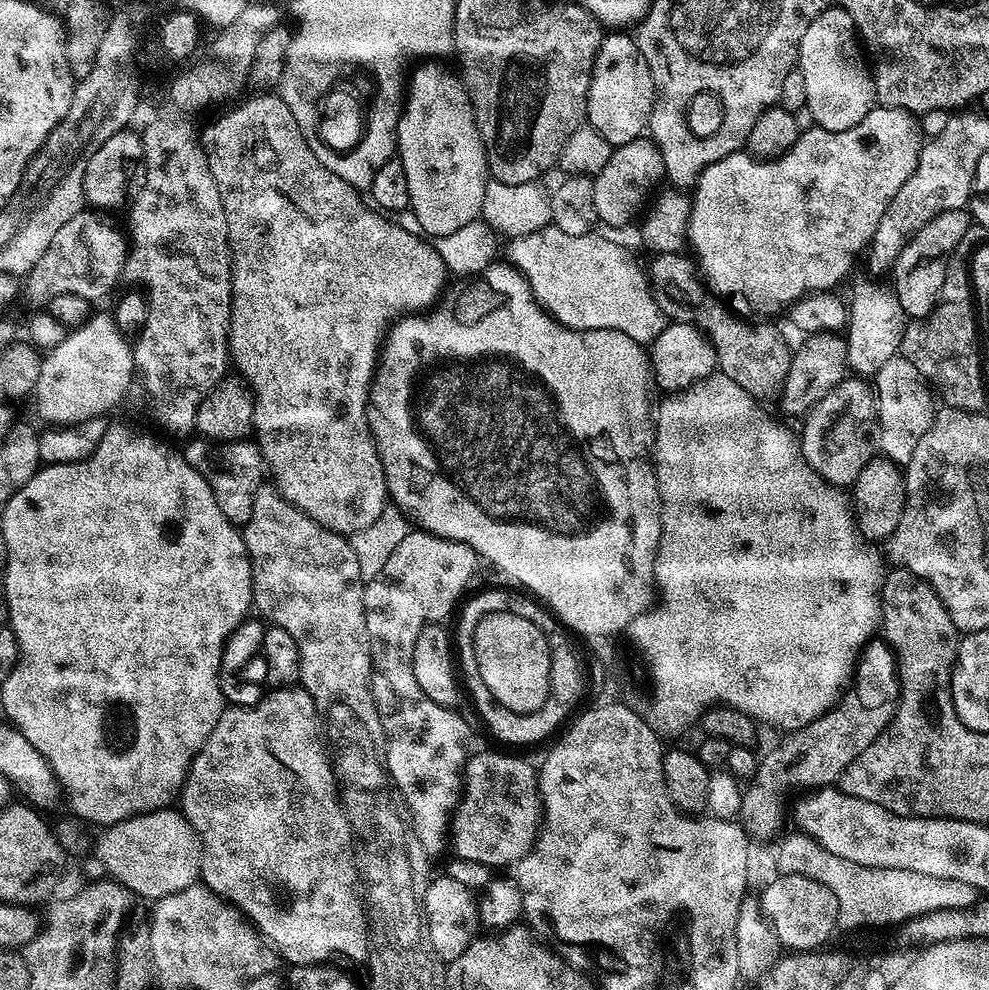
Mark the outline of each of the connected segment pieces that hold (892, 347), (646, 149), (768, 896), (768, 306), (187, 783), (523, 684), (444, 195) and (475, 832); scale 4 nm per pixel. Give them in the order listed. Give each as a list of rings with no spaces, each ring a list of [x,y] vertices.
[[[860,284],[853,290],[852,304],[850,300],[847,309],[848,367],[857,377],[875,377],[876,372],[880,371],[886,362],[898,356],[906,323],[902,306],[891,287],[882,288],[878,284]]]
[[[648,138],[617,145],[606,162],[606,166],[593,177],[594,206],[596,217],[601,225],[622,228],[628,225],[643,211],[652,187],[663,177],[663,164],[660,152]]]
[[[790,874],[789,876],[777,875],[777,880],[772,880],[764,888],[764,894],[759,895],[760,909],[763,910],[764,916],[770,922],[774,934],[780,939],[780,947],[792,952],[811,952],[820,950],[825,947],[824,944],[832,936],[832,931],[837,931],[838,925],[838,898],[822,882],[818,882],[809,876],[799,876]]]
[[[876,106],[873,107],[870,114],[866,114],[866,118],[862,118],[862,122],[850,126],[850,130],[831,132],[825,128],[813,126],[808,131],[801,131],[792,149],[773,159],[761,160],[747,151],[741,150],[731,152],[726,158],[714,162],[709,168],[705,168],[696,178],[694,185],[696,193],[691,193],[690,196],[692,209],[688,219],[688,234],[686,237],[687,247],[689,249],[692,247],[692,252],[696,255],[697,262],[700,263],[700,272],[704,275],[705,280],[703,280],[703,283],[717,297],[741,296],[748,303],[749,310],[757,312],[760,315],[757,317],[760,318],[772,318],[775,312],[781,311],[780,313],[783,313],[797,300],[801,300],[806,293],[827,292],[835,289],[835,284],[851,270],[856,255],[859,252],[861,255],[872,243],[874,230],[878,226],[878,222],[882,222],[882,214],[886,214],[886,206],[890,206],[894,194],[898,194],[898,190],[902,190],[906,178],[910,178],[910,174],[914,174],[916,163],[920,157],[922,139],[920,140],[920,132],[916,129],[916,124],[912,120],[915,120],[913,113],[906,112],[902,108]]]
[[[276,686],[259,697],[256,703],[248,708],[239,706],[225,707],[222,718],[218,718],[218,726],[210,730],[210,738],[198,750],[194,762],[190,766],[188,776],[184,779],[184,787],[178,797],[183,816],[193,824],[200,836],[201,862],[199,879],[207,888],[214,890],[228,903],[240,909],[256,931],[268,941],[278,953],[281,961],[289,960],[289,965],[326,964],[353,960],[363,965],[368,959],[368,921],[366,908],[362,903],[362,892],[358,887],[358,864],[354,859],[354,837],[352,827],[348,824],[348,815],[342,807],[342,801],[336,782],[336,773],[332,771],[332,762],[326,751],[326,740],[322,735],[320,711],[314,706],[314,698],[302,686]]]
[[[495,612],[483,616],[474,630],[472,653],[478,662],[480,680],[486,682],[486,690],[506,710],[526,714],[538,710],[546,702],[550,690],[552,651],[548,649],[545,629],[534,620],[518,614]]]
[[[424,62],[412,72],[412,81],[407,81],[406,95],[402,100],[400,117],[396,122],[395,151],[405,167],[409,186],[410,211],[422,224],[426,237],[451,234],[467,223],[481,219],[483,195],[490,181],[488,159],[484,153],[484,143],[478,134],[476,119],[472,113],[472,103],[464,81],[455,71],[443,68],[440,62]]]
[[[473,751],[469,755],[462,773],[460,799],[450,821],[450,848],[462,859],[488,868],[519,864],[536,841],[541,819],[540,781],[535,763],[504,752]]]

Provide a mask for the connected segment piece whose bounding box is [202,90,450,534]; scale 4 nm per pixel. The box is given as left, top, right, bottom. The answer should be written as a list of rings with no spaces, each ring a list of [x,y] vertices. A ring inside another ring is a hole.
[[[268,90],[252,95],[256,96],[242,101],[233,112],[218,117],[202,132],[210,174],[214,174],[214,182],[218,182],[218,194],[222,194],[222,206],[226,210],[228,223],[228,244],[232,248],[232,313],[228,323],[230,360],[234,368],[241,372],[239,375],[243,383],[252,390],[252,400],[256,403],[252,419],[254,440],[260,445],[267,471],[275,487],[279,488],[281,496],[306,513],[311,520],[318,521],[323,528],[353,534],[366,530],[377,522],[390,504],[382,458],[378,454],[376,440],[368,425],[372,377],[376,374],[378,357],[382,351],[382,337],[397,318],[431,309],[441,299],[440,291],[448,278],[450,279],[450,271],[427,239],[407,233],[399,222],[391,224],[387,215],[373,210],[367,204],[368,209],[360,201],[361,193],[357,189],[338,178],[338,174],[326,170],[326,166],[322,166],[322,162],[314,158],[314,150],[310,150],[306,138],[302,138],[302,130],[298,130],[298,122],[294,122],[290,106],[286,106],[280,95]]]

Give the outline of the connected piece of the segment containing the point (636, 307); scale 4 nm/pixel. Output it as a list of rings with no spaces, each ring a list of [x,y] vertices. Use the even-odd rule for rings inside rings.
[[[547,226],[539,232],[517,236],[511,241],[507,259],[512,267],[517,268],[530,286],[532,297],[540,303],[540,307],[553,316],[559,324],[568,328],[576,328],[579,332],[586,330],[618,330],[630,338],[641,342],[651,342],[662,331],[666,317],[657,306],[652,296],[648,277],[638,265],[632,261],[632,256],[620,244],[607,240],[604,236],[589,234],[575,236],[562,234],[562,230]]]

